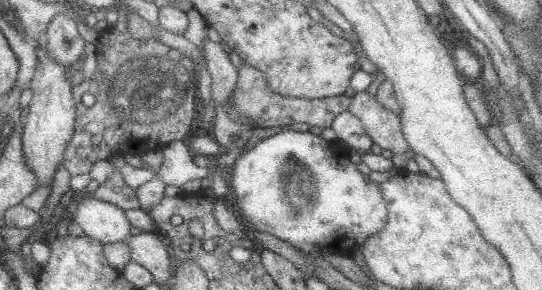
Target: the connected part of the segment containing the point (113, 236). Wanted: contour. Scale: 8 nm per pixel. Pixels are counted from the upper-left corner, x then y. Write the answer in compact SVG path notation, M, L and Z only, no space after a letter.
M84 193L78 196L74 220L87 236L100 240L103 244L128 242L133 230L133 223L124 208Z

